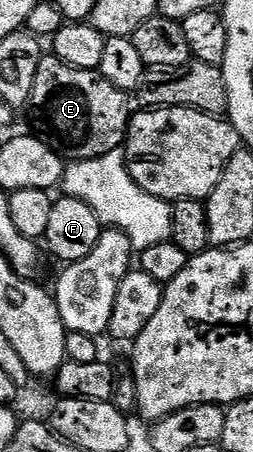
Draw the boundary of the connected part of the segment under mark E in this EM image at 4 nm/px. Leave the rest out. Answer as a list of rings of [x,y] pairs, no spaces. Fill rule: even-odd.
[[[45,55],[37,67],[37,79],[33,79],[33,95],[29,106],[31,121],[36,129],[34,132],[68,162],[101,159],[101,155],[109,155],[109,151],[124,148],[133,116],[131,101],[127,97],[130,97],[128,90],[117,88],[96,70],[69,67],[61,58]]]

